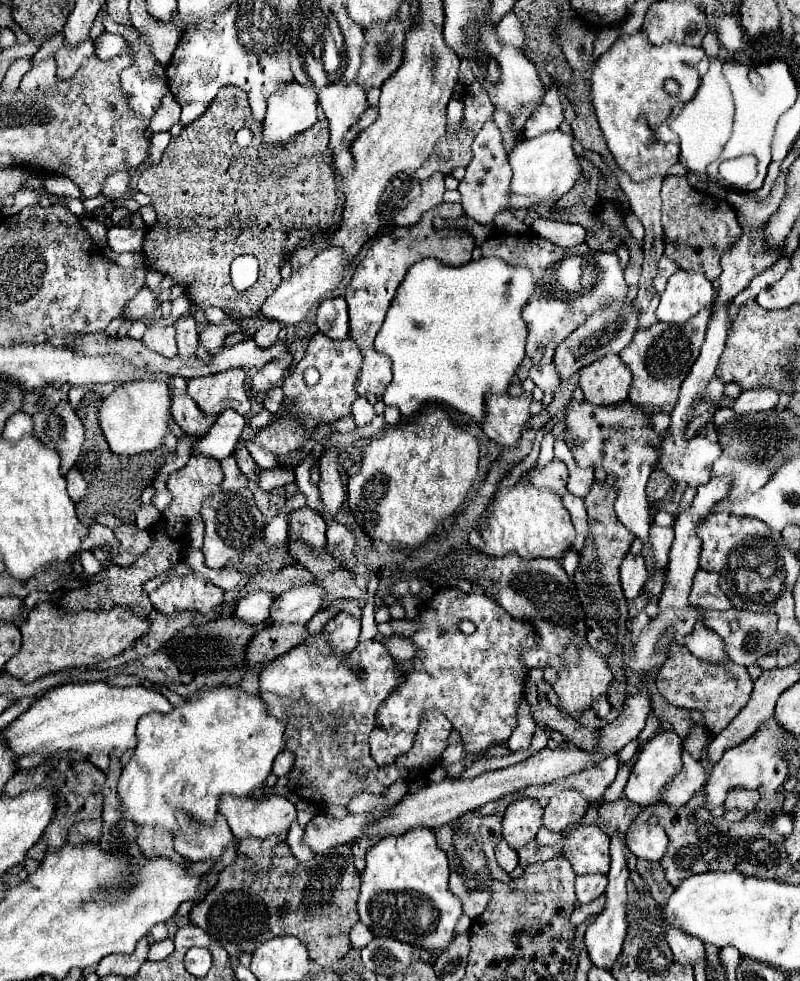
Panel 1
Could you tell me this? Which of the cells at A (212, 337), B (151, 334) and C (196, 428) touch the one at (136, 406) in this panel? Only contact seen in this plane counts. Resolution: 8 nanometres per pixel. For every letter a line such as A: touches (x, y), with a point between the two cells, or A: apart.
A: apart
B: apart
C: touches (170, 405)

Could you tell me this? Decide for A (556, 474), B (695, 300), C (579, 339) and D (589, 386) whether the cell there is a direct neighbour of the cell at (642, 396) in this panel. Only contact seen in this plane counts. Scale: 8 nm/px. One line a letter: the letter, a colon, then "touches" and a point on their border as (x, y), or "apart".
A: apart
B: touches (691, 318)
C: touches (629, 342)
D: touches (631, 374)

